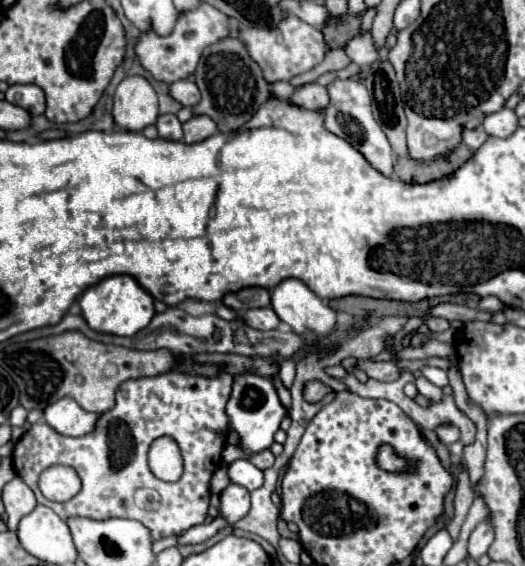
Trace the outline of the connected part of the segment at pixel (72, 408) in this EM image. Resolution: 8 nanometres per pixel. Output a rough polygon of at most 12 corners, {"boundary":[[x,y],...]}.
{"boundary":[[64,397],[46,407],[46,423],[78,437],[94,429],[100,415]]}

